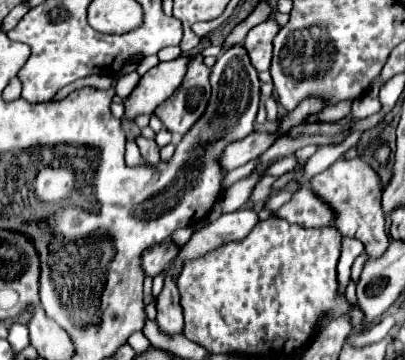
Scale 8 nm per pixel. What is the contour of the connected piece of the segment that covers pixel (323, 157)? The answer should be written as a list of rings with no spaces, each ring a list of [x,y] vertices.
[[[355,131],[339,145],[319,147],[316,153],[306,162],[305,175],[297,181],[297,185],[299,185],[299,187],[305,187],[312,177],[323,172],[338,159],[343,158],[344,153],[346,153],[353,145],[356,145],[362,135],[363,132]]]

